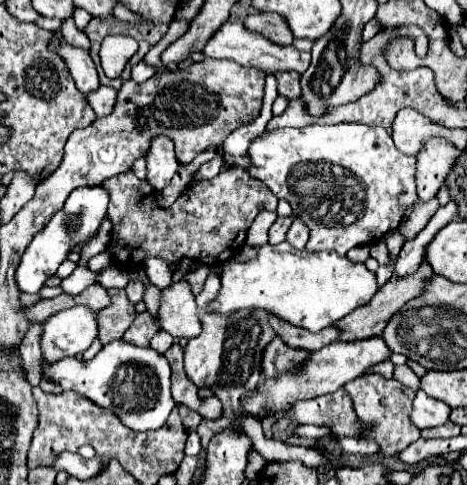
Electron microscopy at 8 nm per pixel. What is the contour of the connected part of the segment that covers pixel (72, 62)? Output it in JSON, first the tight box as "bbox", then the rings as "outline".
{"bbox":[50,32,100,94],"outline":[[[54,32],[52,40],[50,40],[50,50],[52,52],[58,52],[58,56],[62,56],[62,60],[66,60],[68,72],[72,74],[76,86],[84,94],[92,92],[92,90],[96,90],[100,86],[98,74],[96,74],[96,68],[94,68],[94,62],[90,58],[88,50],[68,44],[64,40],[64,36],[58,34],[58,32]]]}

